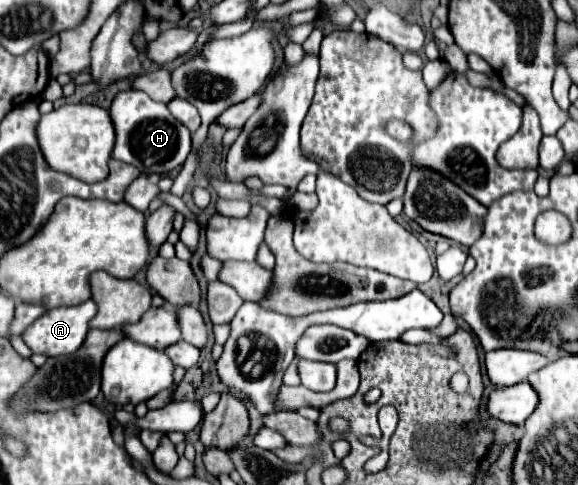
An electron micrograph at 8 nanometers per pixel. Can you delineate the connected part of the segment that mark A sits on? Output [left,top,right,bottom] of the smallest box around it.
[21,300,97,356]

